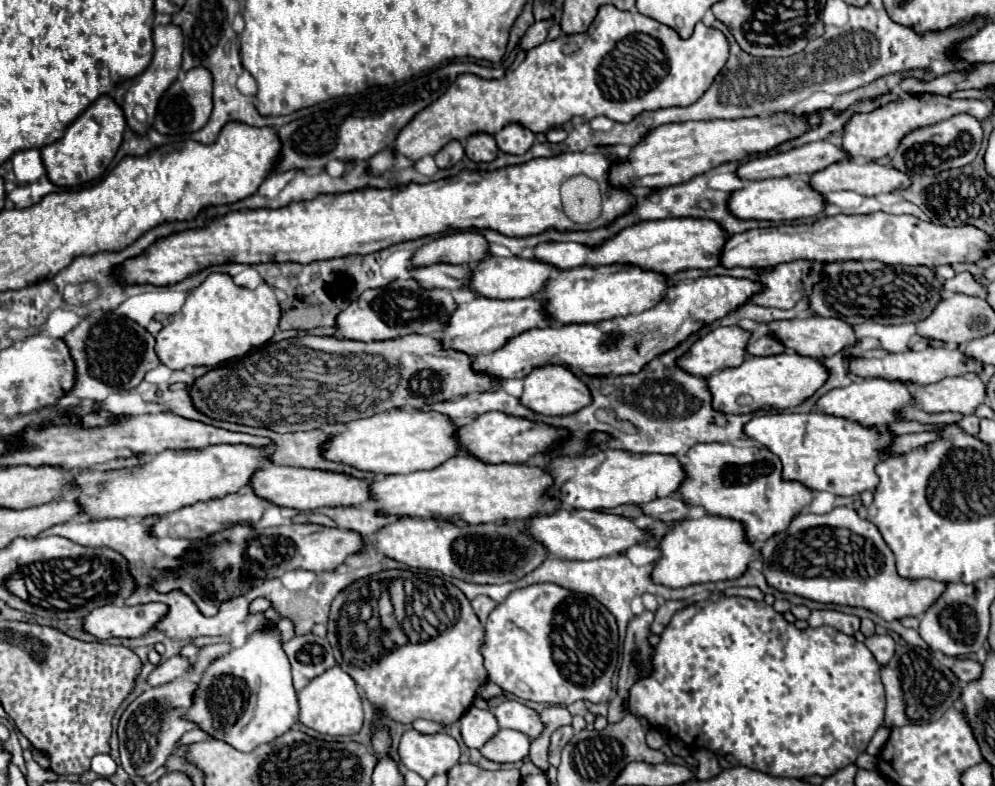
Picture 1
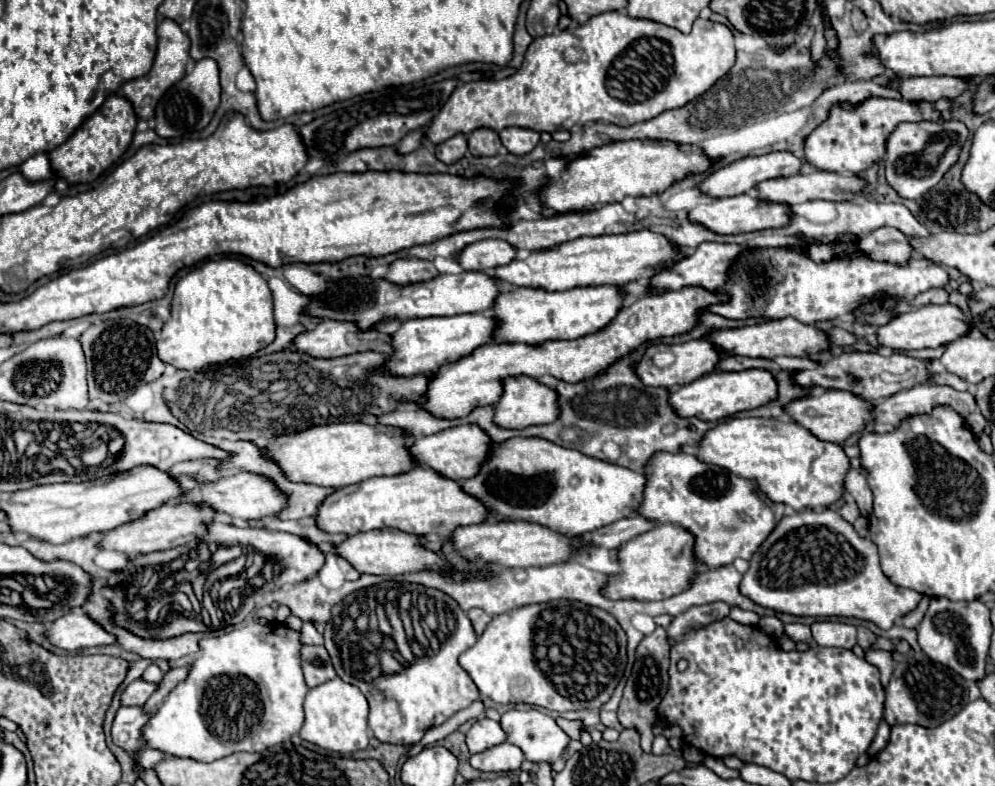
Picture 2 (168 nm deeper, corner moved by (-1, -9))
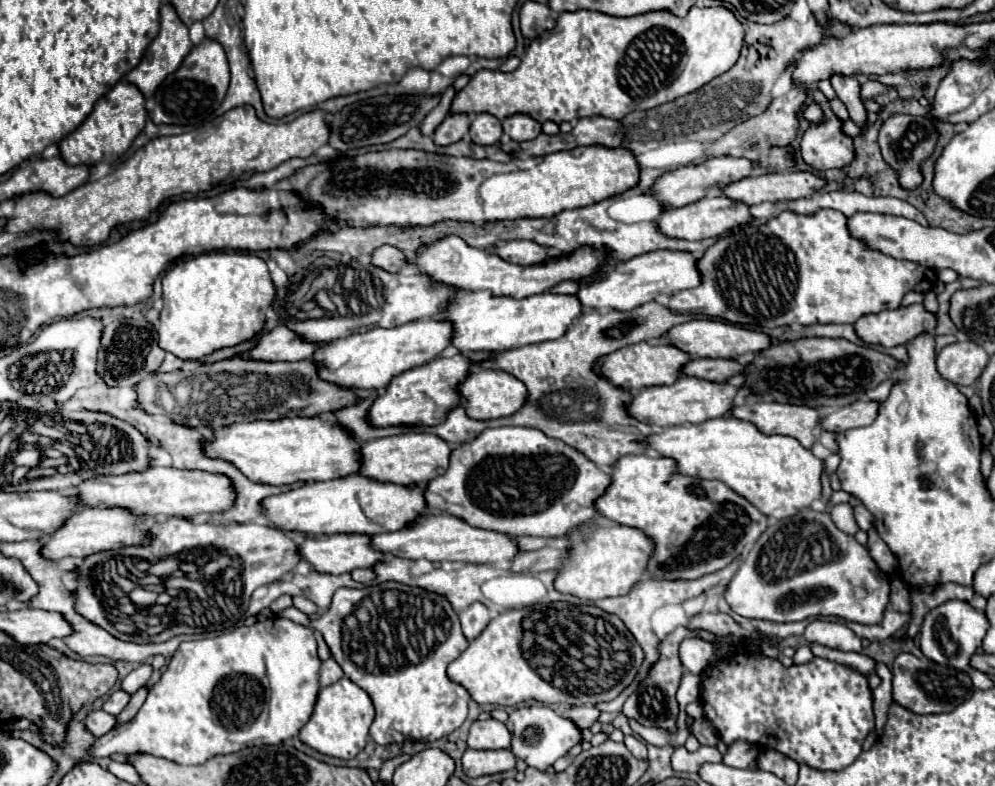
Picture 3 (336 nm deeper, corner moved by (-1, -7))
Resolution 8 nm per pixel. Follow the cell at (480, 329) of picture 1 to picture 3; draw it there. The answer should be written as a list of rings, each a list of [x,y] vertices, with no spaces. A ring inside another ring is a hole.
[[[421,319],[393,329],[371,329],[365,333],[349,335],[345,339],[335,339],[319,347],[313,361],[321,373],[321,379],[325,381],[337,383],[341,387],[373,389],[378,395],[383,395],[393,377],[435,359],[443,349],[451,345],[453,335],[455,329],[449,319]]]

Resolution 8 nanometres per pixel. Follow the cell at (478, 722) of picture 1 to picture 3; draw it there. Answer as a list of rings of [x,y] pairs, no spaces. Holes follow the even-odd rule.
[[[497,719],[475,721],[467,739],[469,749],[507,749],[509,743],[511,735],[507,727]]]

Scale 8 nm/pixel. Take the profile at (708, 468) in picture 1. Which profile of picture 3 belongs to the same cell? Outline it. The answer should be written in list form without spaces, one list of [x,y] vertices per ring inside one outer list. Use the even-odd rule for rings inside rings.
[[[625,455],[613,465],[611,477],[611,487],[597,499],[597,511],[653,537],[655,551],[647,571],[655,579],[697,579],[719,571],[767,529],[767,517],[745,497],[719,479],[683,475],[671,457]]]

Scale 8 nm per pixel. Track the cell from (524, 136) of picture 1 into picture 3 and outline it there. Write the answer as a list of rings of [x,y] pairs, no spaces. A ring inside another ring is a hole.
[[[521,113],[503,119],[501,125],[503,125],[503,131],[517,143],[531,141],[541,133],[541,125],[535,119],[531,119],[529,115],[521,115]]]

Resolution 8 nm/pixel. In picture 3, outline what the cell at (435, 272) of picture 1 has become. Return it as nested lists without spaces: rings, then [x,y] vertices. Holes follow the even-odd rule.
[[[385,245],[381,249],[375,249],[371,257],[373,257],[373,265],[377,265],[377,267],[389,271],[389,273],[399,273],[405,265],[409,265],[403,251],[395,249],[395,247],[389,247],[389,245]]]

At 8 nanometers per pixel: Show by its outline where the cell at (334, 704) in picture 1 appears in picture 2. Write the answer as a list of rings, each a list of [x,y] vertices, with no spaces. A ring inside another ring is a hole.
[[[335,677],[319,687],[309,689],[305,697],[305,725],[301,727],[301,739],[333,753],[361,751],[369,743],[367,715],[369,705],[365,695],[355,685],[349,685],[341,677]]]

